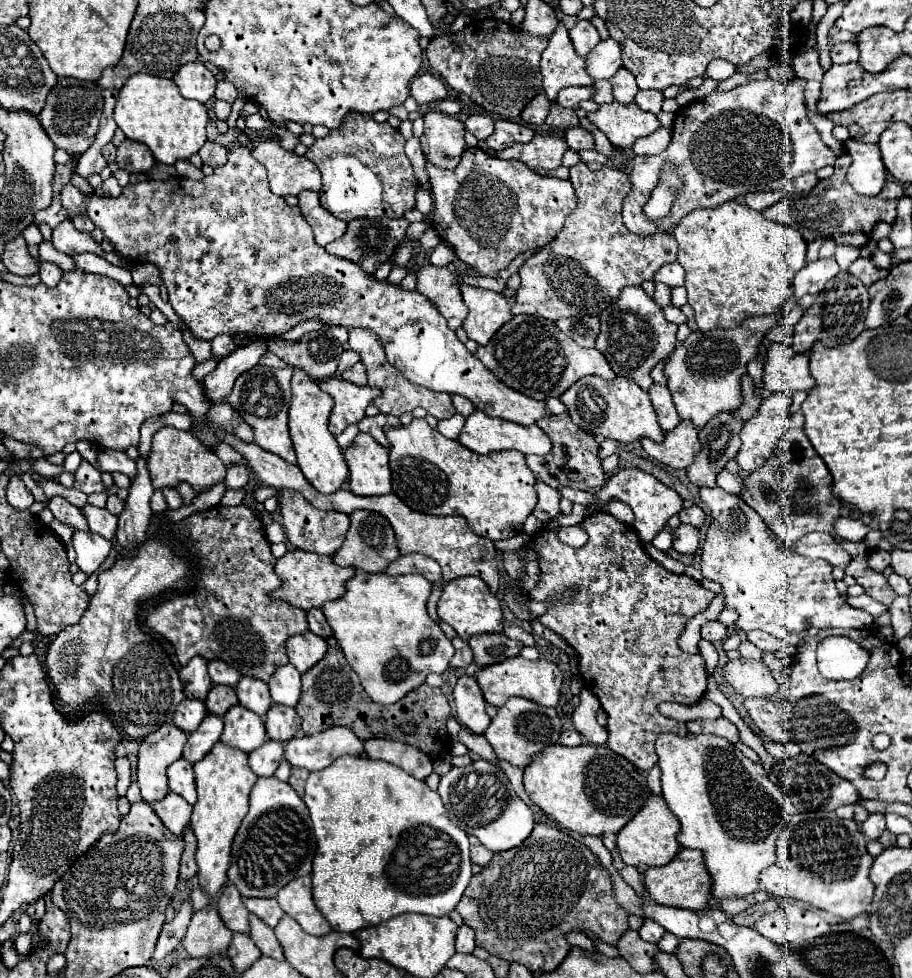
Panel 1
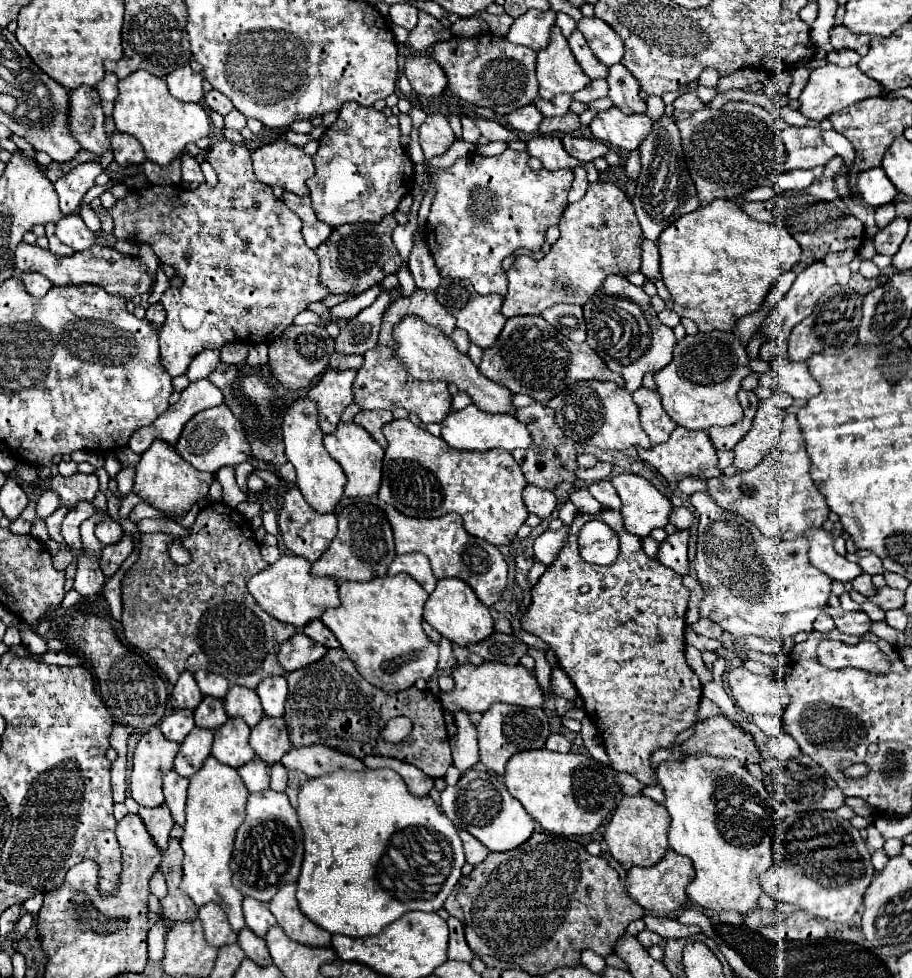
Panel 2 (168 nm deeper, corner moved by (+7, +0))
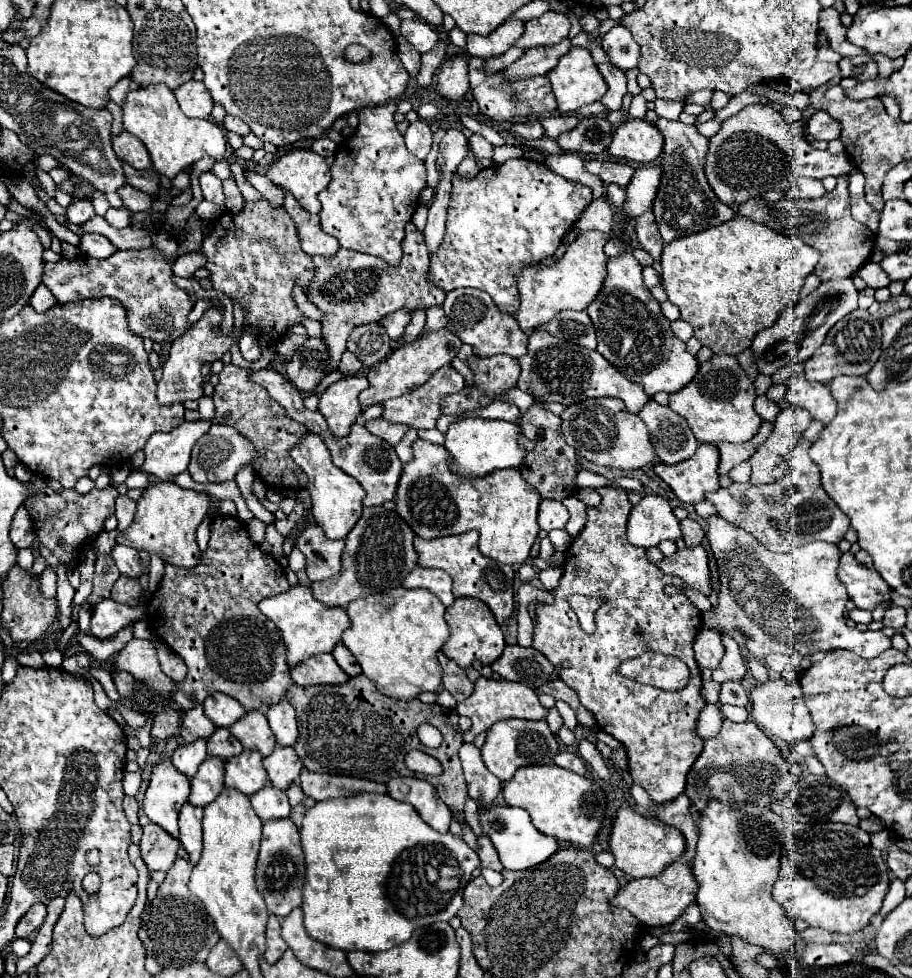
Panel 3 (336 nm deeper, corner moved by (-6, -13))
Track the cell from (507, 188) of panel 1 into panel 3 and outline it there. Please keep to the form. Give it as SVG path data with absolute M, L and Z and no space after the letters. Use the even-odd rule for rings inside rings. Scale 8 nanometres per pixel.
M511 159L471 179L455 173L447 231L429 267L429 279L443 291L475 287L487 291L495 305L515 315L519 309L517 277L523 267L553 257L565 233L591 203L591 189L567 181L529 159Z

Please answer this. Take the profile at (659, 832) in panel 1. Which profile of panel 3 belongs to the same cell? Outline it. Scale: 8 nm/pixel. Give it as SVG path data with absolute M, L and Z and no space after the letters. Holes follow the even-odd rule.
M625 807L617 813L611 829L611 853L615 857L615 867L631 877L655 877L667 865L675 863L685 853L685 837L679 829L665 825L661 821L643 817L633 809Z

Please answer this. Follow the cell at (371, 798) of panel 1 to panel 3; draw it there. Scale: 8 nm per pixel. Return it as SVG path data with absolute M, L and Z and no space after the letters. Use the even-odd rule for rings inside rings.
M359 793L353 797L339 797L339 799L327 799L327 801L315 803L305 813L303 827L301 827L301 845L303 845L303 853L305 853L305 865L307 865L305 885L303 885L303 905L301 905L303 915L305 915L305 929L313 939L319 939L321 943L327 943L329 947L335 947L341 951L387 951L393 947L393 943L399 945L399 943L407 941L411 937L411 933L419 927L427 927L437 921L453 919L463 905L463 889L471 881L471 871L479 867L475 849L471 849L463 841L463 837L457 837L451 831L439 833L439 831L431 829L421 819L421 815L415 811L413 805L397 801L387 793Z

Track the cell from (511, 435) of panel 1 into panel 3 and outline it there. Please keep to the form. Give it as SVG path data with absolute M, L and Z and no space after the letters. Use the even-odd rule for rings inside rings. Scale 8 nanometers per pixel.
M465 419L453 423L445 435L445 449L451 455L451 469L461 475L487 475L495 469L519 467L527 451L519 445L521 429L517 423L509 421L489 421L489 419Z

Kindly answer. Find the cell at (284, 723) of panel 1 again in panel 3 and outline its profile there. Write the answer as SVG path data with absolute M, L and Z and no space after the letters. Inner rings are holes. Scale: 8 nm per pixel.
M277 745L271 755L263 761L265 771L269 775L269 781L277 789L287 789L293 781L299 779L299 773L303 769L303 761L299 761L299 755L293 747L281 747Z

